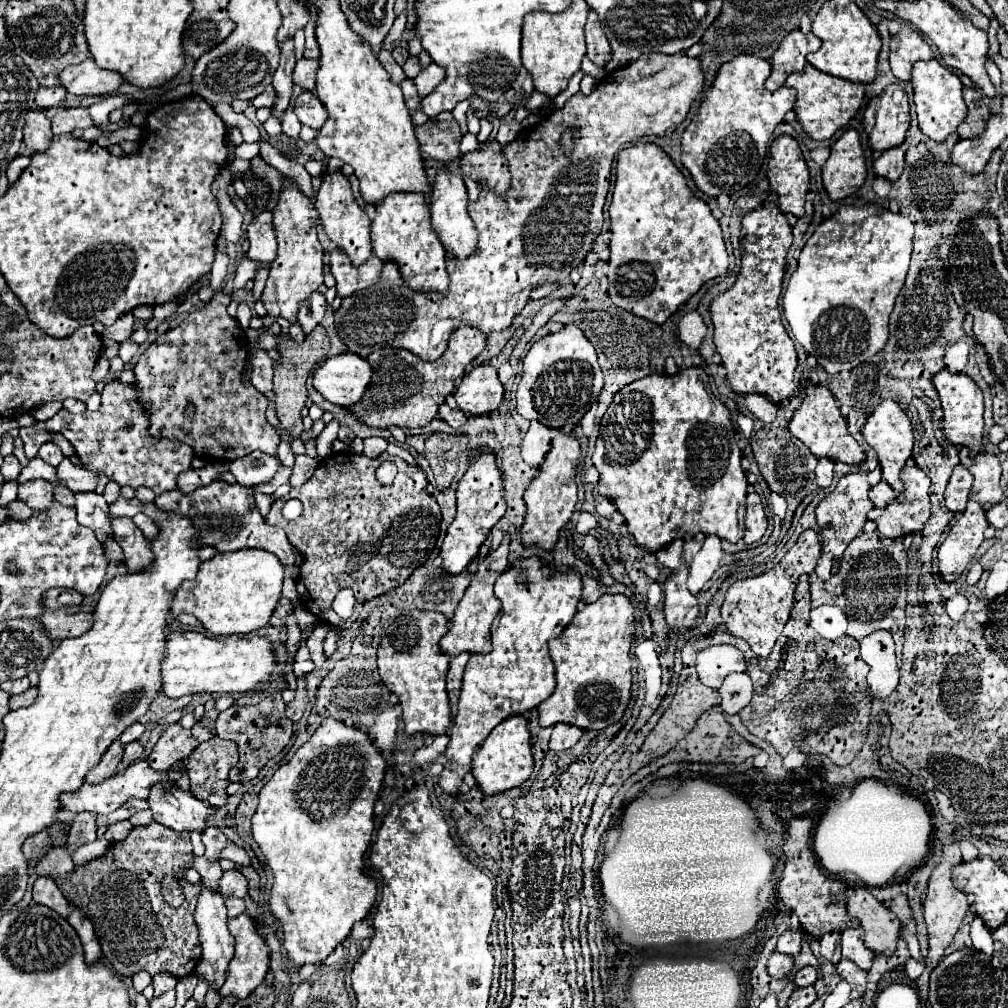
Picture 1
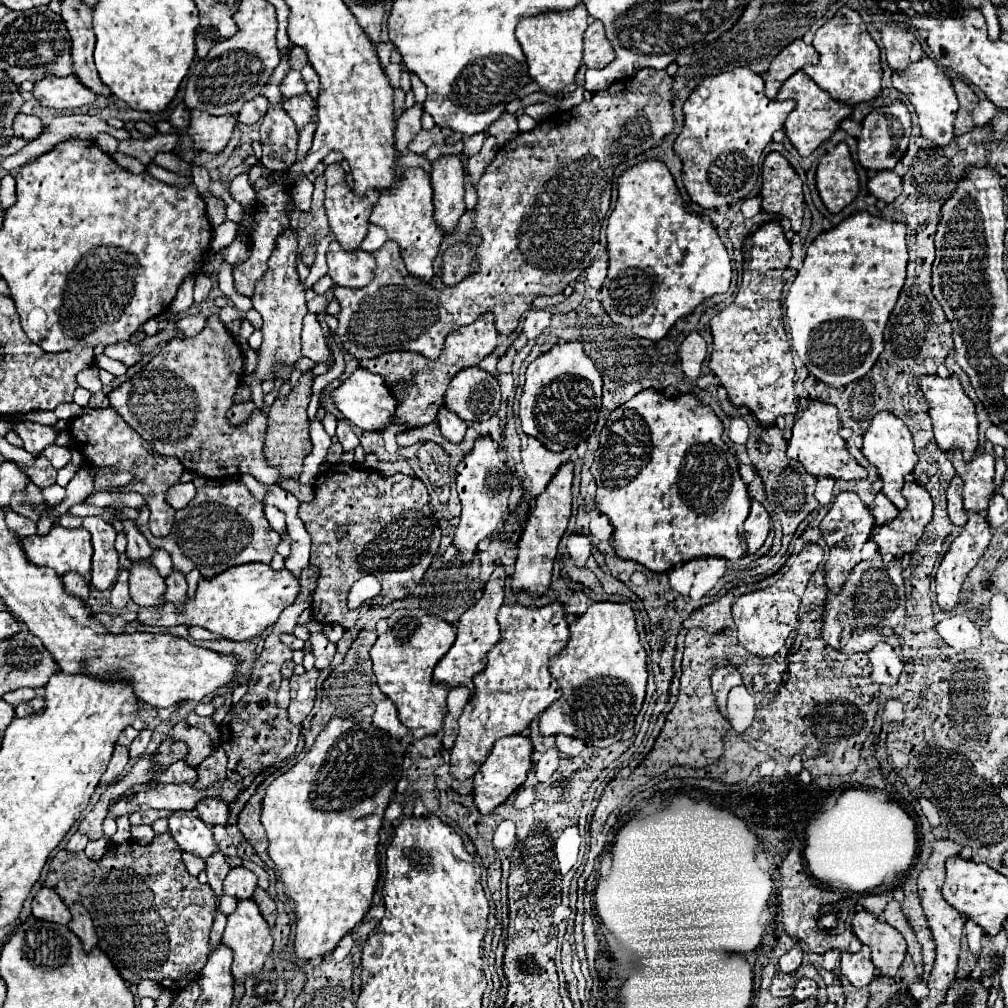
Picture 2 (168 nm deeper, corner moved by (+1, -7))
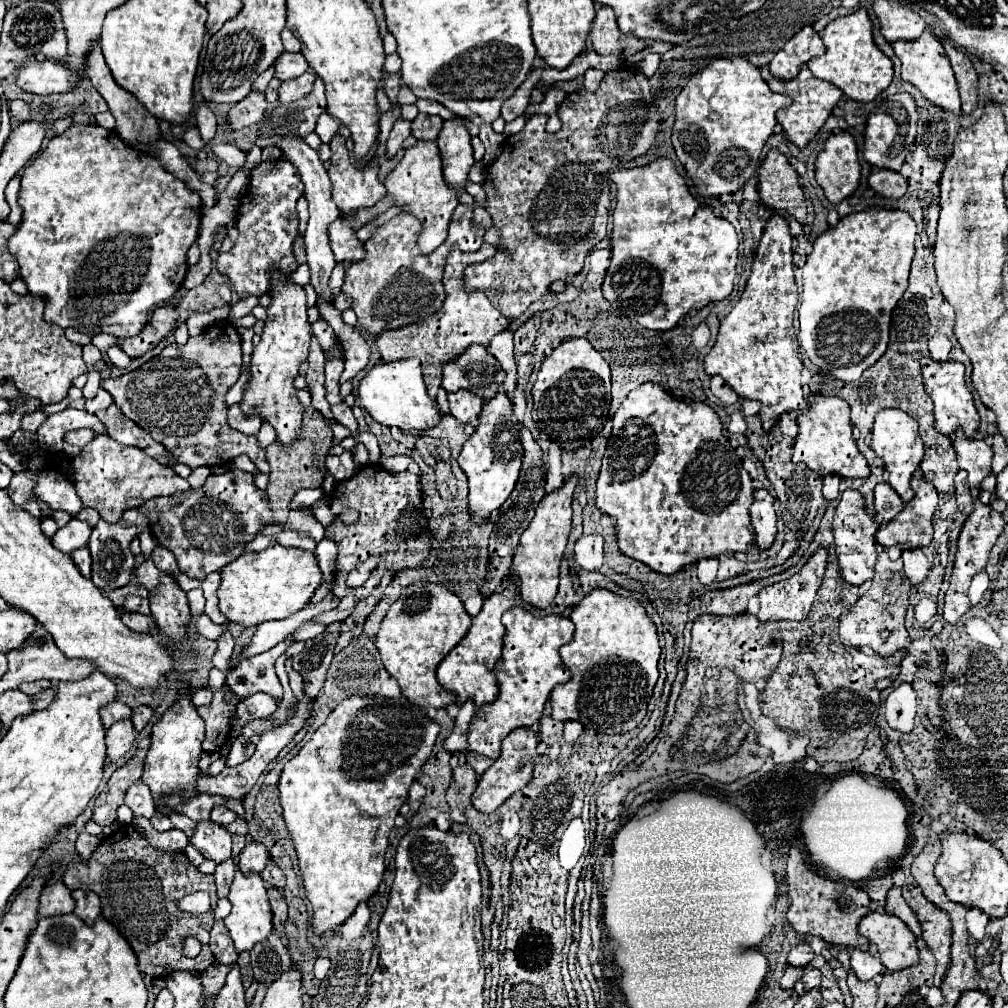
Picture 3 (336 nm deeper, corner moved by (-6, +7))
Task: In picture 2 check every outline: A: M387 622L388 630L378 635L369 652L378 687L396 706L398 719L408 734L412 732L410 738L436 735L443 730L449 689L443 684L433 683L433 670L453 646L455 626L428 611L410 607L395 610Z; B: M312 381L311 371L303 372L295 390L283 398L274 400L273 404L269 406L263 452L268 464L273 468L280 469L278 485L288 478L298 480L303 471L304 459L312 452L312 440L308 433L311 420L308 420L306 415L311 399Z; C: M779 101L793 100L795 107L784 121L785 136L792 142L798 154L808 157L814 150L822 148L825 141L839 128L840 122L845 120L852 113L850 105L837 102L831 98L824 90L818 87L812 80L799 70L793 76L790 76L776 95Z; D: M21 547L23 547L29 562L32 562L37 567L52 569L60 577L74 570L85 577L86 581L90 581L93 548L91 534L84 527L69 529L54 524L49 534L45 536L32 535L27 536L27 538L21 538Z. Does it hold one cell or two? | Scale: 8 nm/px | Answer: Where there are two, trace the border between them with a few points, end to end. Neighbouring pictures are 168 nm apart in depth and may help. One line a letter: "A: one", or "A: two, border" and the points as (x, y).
A: one
B: one
C: one
D: one

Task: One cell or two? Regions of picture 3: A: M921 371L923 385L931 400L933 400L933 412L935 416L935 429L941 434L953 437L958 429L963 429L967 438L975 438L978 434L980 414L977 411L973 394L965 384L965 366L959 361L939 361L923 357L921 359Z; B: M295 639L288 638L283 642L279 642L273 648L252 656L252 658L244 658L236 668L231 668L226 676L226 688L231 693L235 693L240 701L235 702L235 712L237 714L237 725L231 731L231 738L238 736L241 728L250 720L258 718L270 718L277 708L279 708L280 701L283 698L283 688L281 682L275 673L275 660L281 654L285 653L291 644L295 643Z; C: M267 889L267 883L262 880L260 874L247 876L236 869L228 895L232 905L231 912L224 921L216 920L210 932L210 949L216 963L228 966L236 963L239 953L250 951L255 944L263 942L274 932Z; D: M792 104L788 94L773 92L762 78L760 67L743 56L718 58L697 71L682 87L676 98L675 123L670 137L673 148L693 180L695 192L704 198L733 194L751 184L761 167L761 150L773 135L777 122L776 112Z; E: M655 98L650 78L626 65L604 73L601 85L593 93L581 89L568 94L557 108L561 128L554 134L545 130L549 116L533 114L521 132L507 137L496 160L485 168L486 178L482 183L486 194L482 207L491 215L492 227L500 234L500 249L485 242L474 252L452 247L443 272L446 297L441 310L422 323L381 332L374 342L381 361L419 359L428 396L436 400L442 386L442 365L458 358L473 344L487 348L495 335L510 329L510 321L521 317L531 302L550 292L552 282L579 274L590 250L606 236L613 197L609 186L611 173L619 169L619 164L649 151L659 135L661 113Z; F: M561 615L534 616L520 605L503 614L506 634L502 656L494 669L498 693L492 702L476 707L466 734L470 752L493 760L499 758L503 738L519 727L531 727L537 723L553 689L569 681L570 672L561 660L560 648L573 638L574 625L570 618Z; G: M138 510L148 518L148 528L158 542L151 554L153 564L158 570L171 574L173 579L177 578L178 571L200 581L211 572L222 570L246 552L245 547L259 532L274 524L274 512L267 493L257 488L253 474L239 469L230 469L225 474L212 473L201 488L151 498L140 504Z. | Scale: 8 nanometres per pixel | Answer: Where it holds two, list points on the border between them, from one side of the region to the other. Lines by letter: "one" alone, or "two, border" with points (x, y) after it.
A: one
B: two, border (240, 700), (257, 691), (264, 691), (280, 700)
C: two, border (224, 921), (223, 924), (226, 927), (227, 934), (238, 953)
D: one
E: two, border (496, 249), (490, 257), (471, 262), (461, 279), (467, 290), (479, 289), (509, 321)
F: one
G: two, border (157, 543), (166, 547), (173, 554), (178, 570)

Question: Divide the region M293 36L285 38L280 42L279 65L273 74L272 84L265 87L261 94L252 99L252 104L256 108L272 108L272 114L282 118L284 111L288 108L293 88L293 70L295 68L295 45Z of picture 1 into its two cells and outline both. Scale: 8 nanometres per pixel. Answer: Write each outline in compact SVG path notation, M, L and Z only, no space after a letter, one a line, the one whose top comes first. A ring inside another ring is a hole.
M293 36L285 38L284 42L280 42L280 58L279 65L273 74L272 86L275 94L278 95L278 101L273 104L272 114L276 114L278 118L282 118L284 111L288 108L293 88L293 70L295 68L295 45L293 44Z
M269 84L268 87L265 87L261 94L257 95L255 99L252 99L252 104L256 108L273 108L273 104L278 101L278 95L274 92L274 87L272 84Z

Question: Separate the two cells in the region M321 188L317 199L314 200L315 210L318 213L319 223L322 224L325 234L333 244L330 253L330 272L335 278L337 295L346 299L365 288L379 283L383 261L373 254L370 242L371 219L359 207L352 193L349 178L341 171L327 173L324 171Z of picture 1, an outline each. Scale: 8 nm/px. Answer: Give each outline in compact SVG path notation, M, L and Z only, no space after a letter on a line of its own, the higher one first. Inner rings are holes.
M324 171L321 188L318 190L317 199L314 200L315 210L318 213L319 223L322 224L325 234L331 240L333 247L341 249L347 254L352 266L361 266L373 254L370 242L371 219L359 207L352 193L349 178L341 171L327 173Z
M336 247L331 250L330 257L330 272L337 283L337 295L342 299L379 283L384 264L375 254L371 254L369 259L358 267L352 266L347 254Z

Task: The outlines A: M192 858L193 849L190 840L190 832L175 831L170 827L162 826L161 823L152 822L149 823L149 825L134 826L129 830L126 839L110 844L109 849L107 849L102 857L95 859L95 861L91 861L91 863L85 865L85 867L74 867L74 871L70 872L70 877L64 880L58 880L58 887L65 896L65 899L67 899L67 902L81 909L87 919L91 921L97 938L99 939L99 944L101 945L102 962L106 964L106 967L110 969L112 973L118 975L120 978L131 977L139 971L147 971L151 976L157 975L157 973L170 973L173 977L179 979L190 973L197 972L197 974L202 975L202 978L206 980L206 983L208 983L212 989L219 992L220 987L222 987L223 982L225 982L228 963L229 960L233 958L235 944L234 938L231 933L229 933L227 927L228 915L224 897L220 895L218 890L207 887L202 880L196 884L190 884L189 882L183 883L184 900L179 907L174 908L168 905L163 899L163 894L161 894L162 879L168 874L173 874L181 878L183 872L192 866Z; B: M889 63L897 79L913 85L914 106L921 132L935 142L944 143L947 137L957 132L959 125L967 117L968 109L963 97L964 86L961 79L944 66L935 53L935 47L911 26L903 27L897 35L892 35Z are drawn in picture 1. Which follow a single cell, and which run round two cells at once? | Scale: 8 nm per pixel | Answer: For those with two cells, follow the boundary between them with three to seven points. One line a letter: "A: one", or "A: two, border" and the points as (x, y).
A: two, border (196, 884), (198, 892), (192, 917), (197, 927), (201, 951), (194, 971)
B: two, border (936, 57), (925, 61), (919, 60), (913, 65), (912, 71), (909, 74), (911, 83)

